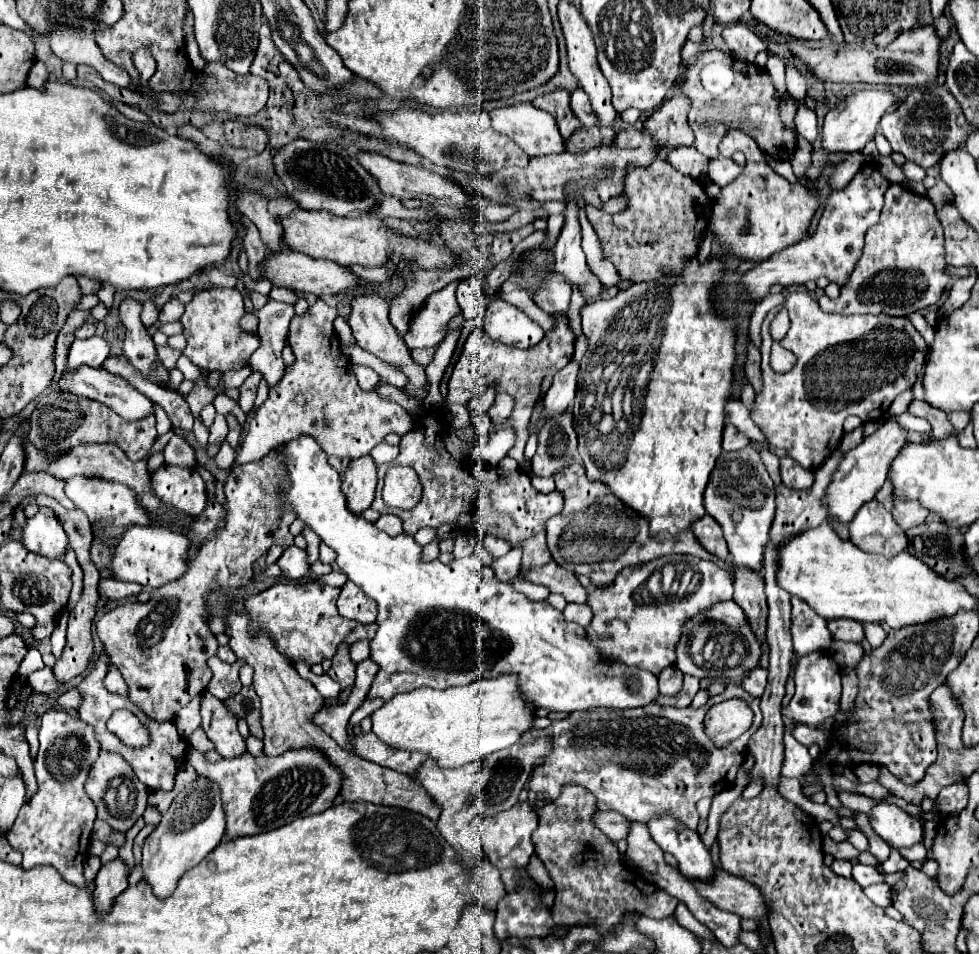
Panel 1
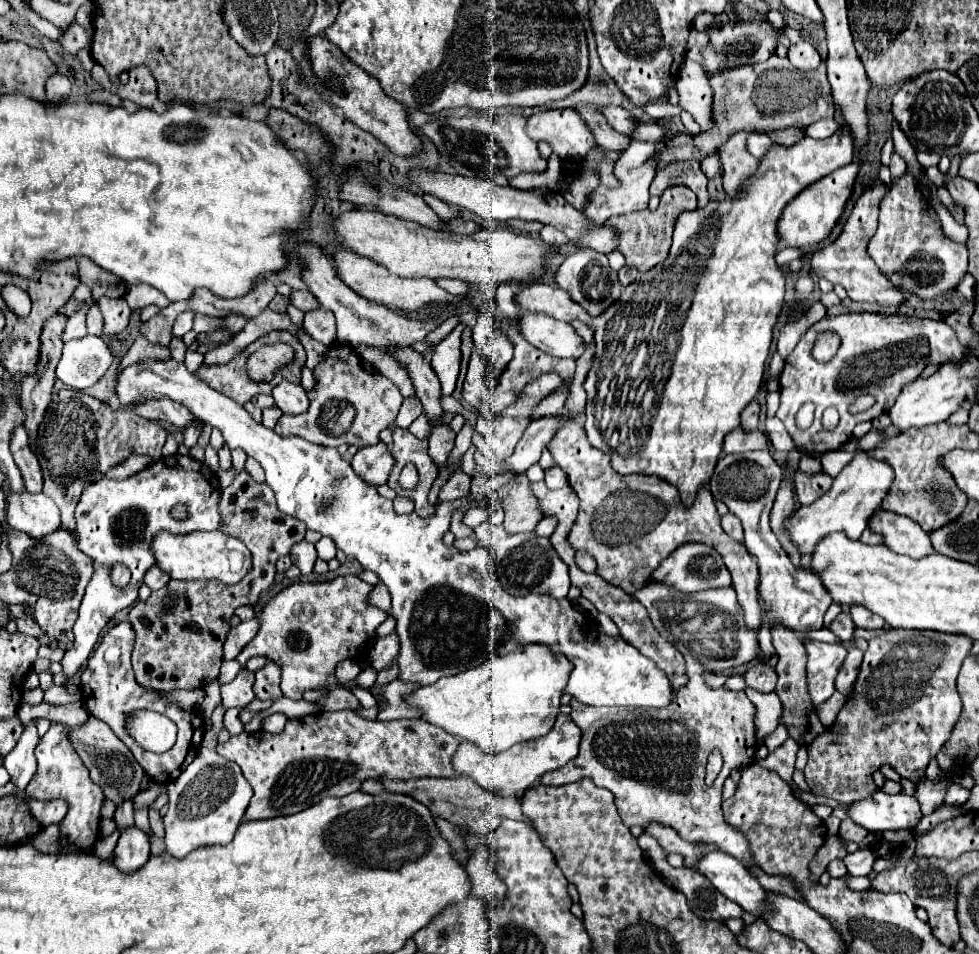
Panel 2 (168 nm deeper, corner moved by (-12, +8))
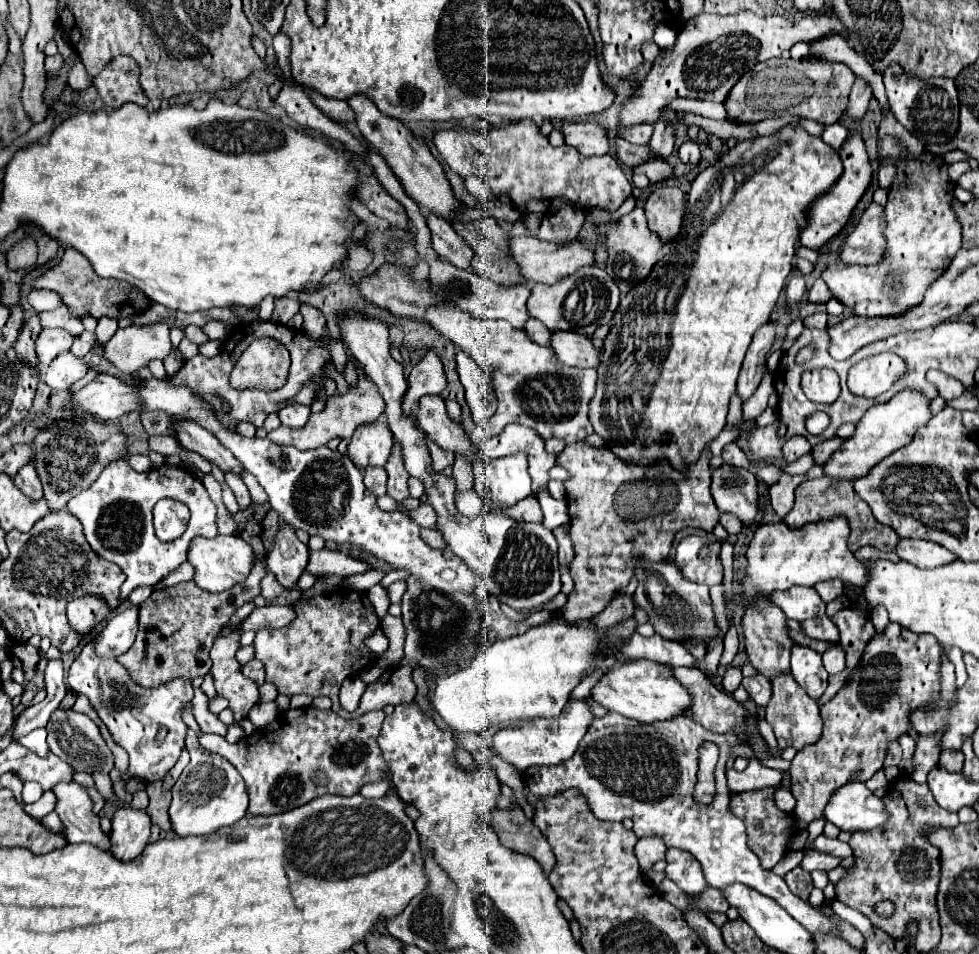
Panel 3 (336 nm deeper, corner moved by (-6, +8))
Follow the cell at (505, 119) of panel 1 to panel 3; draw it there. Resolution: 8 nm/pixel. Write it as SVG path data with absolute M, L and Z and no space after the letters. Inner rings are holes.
M568 122L564 126L566 144L576 148L582 156L604 156L610 152L610 140L606 128L596 122Z

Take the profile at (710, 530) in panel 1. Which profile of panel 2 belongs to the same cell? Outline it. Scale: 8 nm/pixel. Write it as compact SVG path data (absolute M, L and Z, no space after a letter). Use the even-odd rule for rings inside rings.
M730 512L728 514L724 514L722 516L722 530L730 536L730 538L734 538L734 540L742 540L742 524L740 524L740 520L736 520L736 516L732 516Z

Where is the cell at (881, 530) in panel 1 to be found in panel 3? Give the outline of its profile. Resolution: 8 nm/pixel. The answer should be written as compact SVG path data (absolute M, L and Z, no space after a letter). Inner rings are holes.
M900 540L898 556L918 568L936 568L956 560L954 552L926 540Z

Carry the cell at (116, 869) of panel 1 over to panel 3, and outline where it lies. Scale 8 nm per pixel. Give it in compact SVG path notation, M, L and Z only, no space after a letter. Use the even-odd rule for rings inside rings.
M132 806L118 808L112 818L112 848L110 852L118 860L134 860L150 838L150 816L146 810L136 810Z

